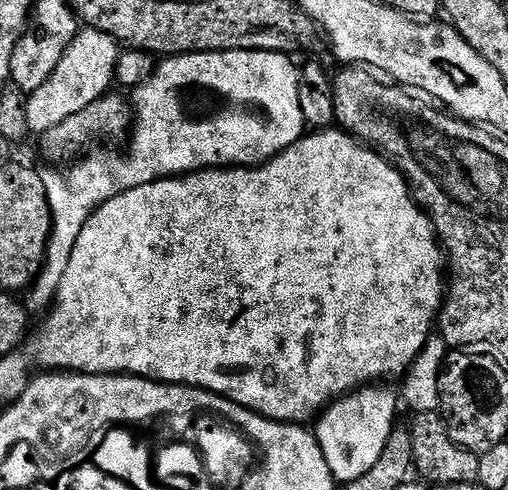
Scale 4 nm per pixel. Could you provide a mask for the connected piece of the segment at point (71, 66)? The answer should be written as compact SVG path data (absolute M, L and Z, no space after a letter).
M84 27L75 37L53 74L37 91L26 97L27 126L32 133L42 134L61 126L65 118L73 118L80 110L85 110L93 102L108 95L115 79L115 67L119 61L120 45L112 36L98 32L96 28Z

